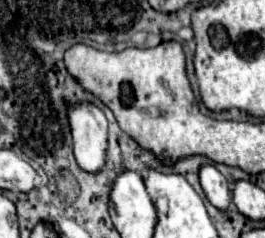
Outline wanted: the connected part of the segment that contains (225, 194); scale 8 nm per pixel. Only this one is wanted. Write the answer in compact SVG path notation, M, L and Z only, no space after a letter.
M202 164L200 166L200 184L210 200L212 206L220 210L230 208L230 192L228 192L228 182L226 178L212 166L212 164Z

